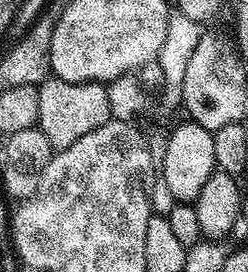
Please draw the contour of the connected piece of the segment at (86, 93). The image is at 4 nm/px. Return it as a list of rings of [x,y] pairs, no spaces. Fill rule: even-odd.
[[[49,76],[38,87],[38,129],[50,140],[53,151],[65,150],[74,144],[74,140],[82,140],[86,132],[94,132],[94,128],[102,128],[102,124],[113,121],[110,112],[110,96],[108,87],[102,82],[67,82],[55,76]]]

